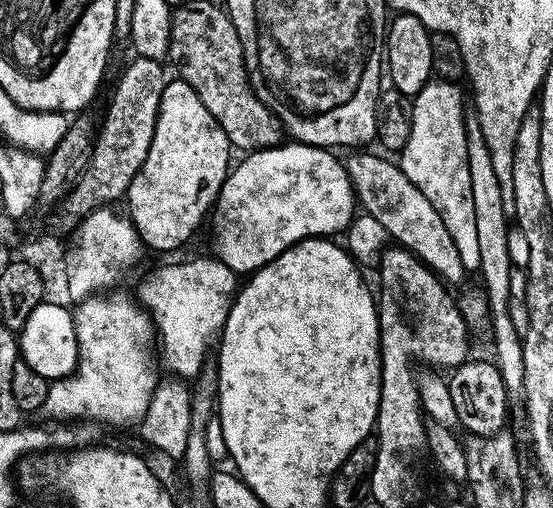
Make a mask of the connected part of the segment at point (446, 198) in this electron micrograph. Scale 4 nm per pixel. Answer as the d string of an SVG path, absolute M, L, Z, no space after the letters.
M434 78L425 83L411 99L410 137L398 154L398 166L434 206L440 221L454 240L465 271L474 272L480 264L480 253L467 164L466 112L462 110L462 98L455 88L449 81Z

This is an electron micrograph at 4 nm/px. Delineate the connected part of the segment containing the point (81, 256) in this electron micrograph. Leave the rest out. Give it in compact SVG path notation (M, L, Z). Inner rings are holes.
M112 206L95 208L79 221L80 229L70 242L68 266L70 298L73 302L107 293L146 253L146 245L127 215L116 213Z

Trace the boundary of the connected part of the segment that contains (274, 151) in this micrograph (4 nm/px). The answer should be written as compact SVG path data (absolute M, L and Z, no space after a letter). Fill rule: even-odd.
M281 142L274 148L257 148L249 151L248 156L240 165L233 167L225 178L223 186L220 187L220 193L216 196L214 205L214 215L212 220L212 232L216 235L216 249L214 255L217 260L221 260L226 266L230 266L230 270L237 274L251 274L258 271L262 266L266 266L274 258L278 258L278 254L282 254L294 244L299 244L302 240L310 240L313 238L332 238L337 234L343 233L348 225L352 223L354 213L358 208L358 201L353 193L352 184L348 181L348 173L345 172L343 163L338 159L335 160L333 153L326 148L318 148L314 144L302 144L299 142Z

